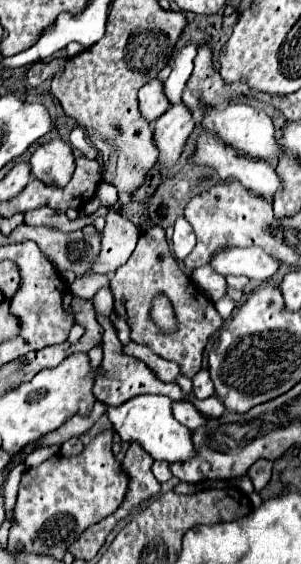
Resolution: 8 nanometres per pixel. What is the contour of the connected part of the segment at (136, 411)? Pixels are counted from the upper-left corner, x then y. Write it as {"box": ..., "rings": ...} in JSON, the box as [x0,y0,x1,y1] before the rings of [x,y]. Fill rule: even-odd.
{"box":[107,395,193,461],"rings":[[[137,395],[119,407],[107,409],[107,417],[123,443],[139,443],[155,461],[185,461],[193,455],[191,433],[171,413],[171,399],[163,395]]]}

